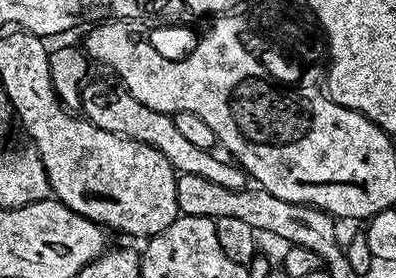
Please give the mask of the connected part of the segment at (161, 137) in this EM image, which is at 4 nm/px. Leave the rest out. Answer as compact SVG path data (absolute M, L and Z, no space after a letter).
M88 81L83 88L81 114L87 121L105 132L113 132L117 136L132 138L138 142L157 148L169 160L169 164L179 174L189 176L205 176L205 180L213 180L213 184L221 184L221 188L241 190L248 185L249 178L242 166L226 157L218 158L215 152L205 148L197 148L186 136L178 131L174 117L162 114L137 100L122 85L110 86L107 82Z

